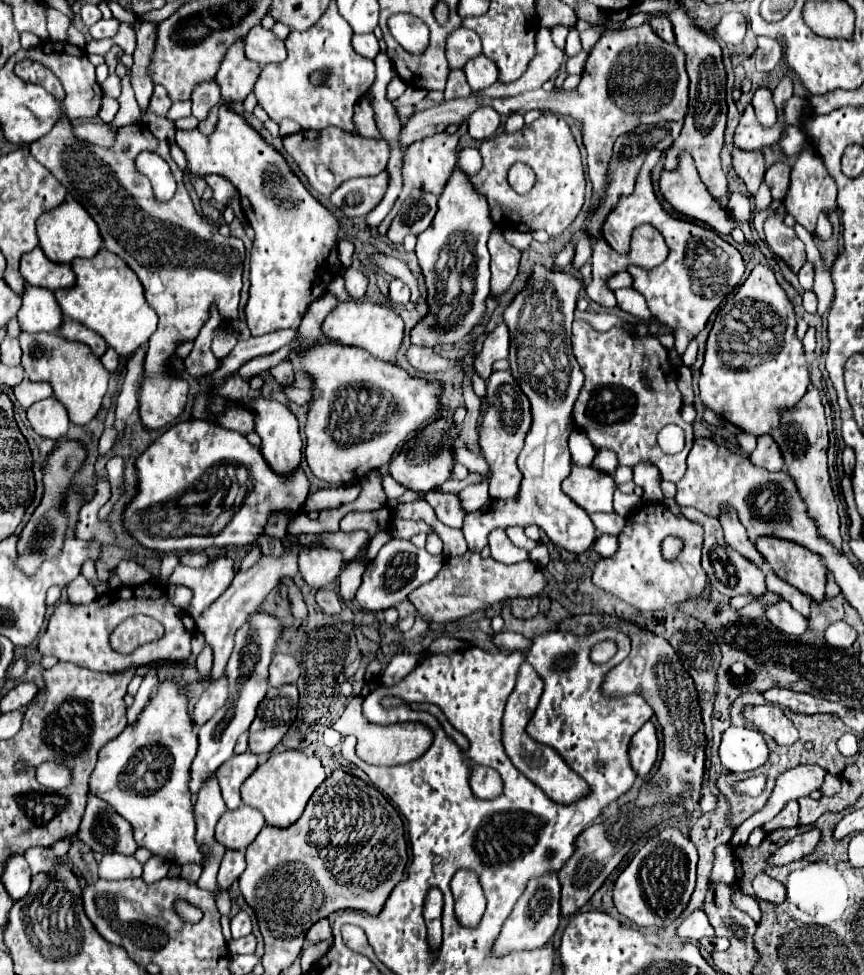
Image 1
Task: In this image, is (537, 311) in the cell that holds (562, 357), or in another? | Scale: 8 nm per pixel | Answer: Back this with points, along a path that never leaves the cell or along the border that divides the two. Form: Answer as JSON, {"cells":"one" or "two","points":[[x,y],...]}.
{"cells":"one","points":[[555,332]]}

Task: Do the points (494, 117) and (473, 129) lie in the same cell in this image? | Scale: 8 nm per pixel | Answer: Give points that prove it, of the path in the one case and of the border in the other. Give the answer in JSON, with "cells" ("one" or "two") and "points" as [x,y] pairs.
{"cells":"one","points":[[488,113]]}

